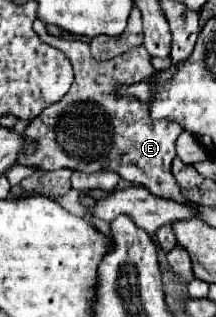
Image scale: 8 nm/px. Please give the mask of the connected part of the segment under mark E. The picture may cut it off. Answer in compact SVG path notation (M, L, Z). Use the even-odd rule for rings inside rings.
M33 22L37 36L61 50L73 64L75 80L69 92L53 106L45 108L27 128L25 136L39 142L35 154L21 156L21 164L37 166L39 170L59 170L71 168L79 172L99 172L113 170L131 184L147 188L151 194L161 198L171 198L185 202L179 186L171 174L171 162L175 158L175 140L183 132L181 126L167 120L153 120L149 110L137 98L117 98L115 86L119 82L133 84L139 80L153 78L155 68L151 66L151 56L143 46L127 50L125 54L111 60L95 60L89 52L89 44L81 40L61 40L47 32L45 24Z

